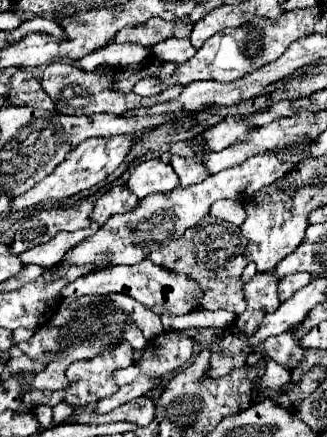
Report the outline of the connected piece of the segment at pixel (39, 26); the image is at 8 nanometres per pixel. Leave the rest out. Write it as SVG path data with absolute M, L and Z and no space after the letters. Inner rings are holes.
M33 18L33 20L27 20L27 22L23 22L23 26L21 26L21 34L17 34L17 38L21 38L25 32L27 34L31 34L31 32L45 32L45 34L49 34L49 36L57 36L57 38L63 38L65 34L63 34L63 28L57 24L57 22L49 22L49 20L45 20L45 18ZM27 26L29 26L29 32L27 32Z

